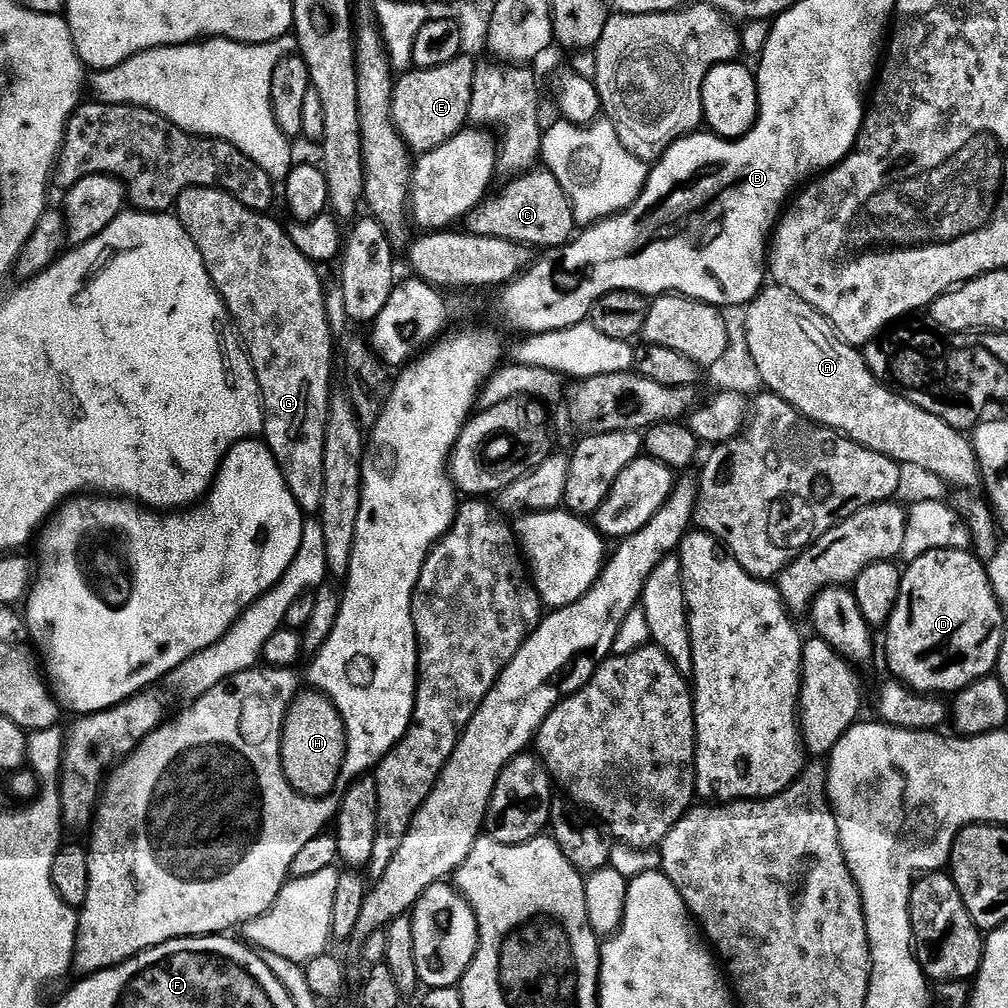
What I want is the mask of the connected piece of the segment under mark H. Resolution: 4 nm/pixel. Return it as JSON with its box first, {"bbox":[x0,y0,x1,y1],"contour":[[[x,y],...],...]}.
{"bbox":[280,690,347,799],"contour":[[[316,690],[299,693],[288,708],[280,741],[280,760],[288,784],[300,796],[324,799],[341,779],[347,752],[347,732],[343,716],[329,697]]]}

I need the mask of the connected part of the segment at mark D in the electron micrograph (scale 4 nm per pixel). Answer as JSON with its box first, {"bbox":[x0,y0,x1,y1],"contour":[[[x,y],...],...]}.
{"bbox":[884,549,1006,694],"contour":[[[932,549],[926,554],[922,554],[916,561],[909,563],[903,569],[900,578],[900,593],[896,599],[896,605],[892,611],[892,616],[888,619],[886,631],[888,631],[888,641],[885,642],[884,648],[888,651],[888,668],[892,671],[891,675],[905,684],[907,688],[913,688],[916,692],[925,694],[955,694],[961,692],[966,686],[970,686],[974,681],[981,680],[984,676],[993,675],[996,671],[996,663],[1002,650],[1002,638],[1006,635],[1004,628],[1004,612],[999,600],[996,599],[992,583],[988,577],[988,570],[985,561],[981,557],[973,554],[971,551],[962,549]]]}

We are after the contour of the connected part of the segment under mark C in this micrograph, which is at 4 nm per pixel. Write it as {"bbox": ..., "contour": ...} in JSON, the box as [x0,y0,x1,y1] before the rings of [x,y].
{"bbox":[467,166,578,250],"contour":[[[537,166],[531,172],[509,179],[507,183],[497,196],[489,195],[467,216],[467,231],[473,236],[513,240],[516,244],[527,244],[536,250],[563,248],[573,239],[578,225],[572,203],[553,172],[549,172],[547,167]]]}

